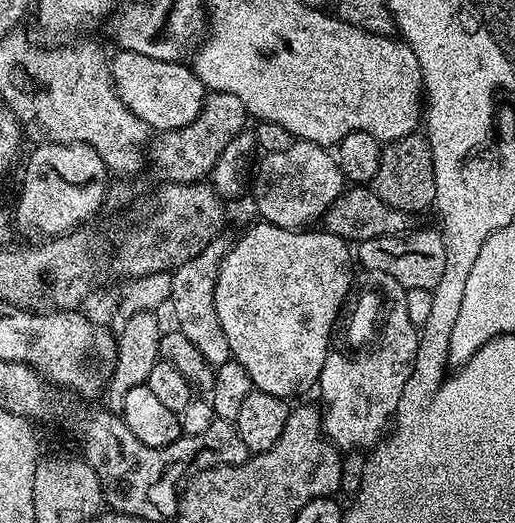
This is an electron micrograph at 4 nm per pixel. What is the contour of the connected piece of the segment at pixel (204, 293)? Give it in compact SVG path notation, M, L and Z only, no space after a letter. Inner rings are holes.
M221 236L210 240L210 244L206 244L206 248L198 252L198 256L186 260L186 264L171 271L172 287L169 296L172 314L176 317L175 329L180 330L182 336L186 336L194 344L194 348L198 348L198 352L202 352L202 356L213 368L226 364L232 358L230 344L226 344L226 332L222 332L222 323L218 320L214 304L218 272L222 260L228 255L230 245L226 238Z

